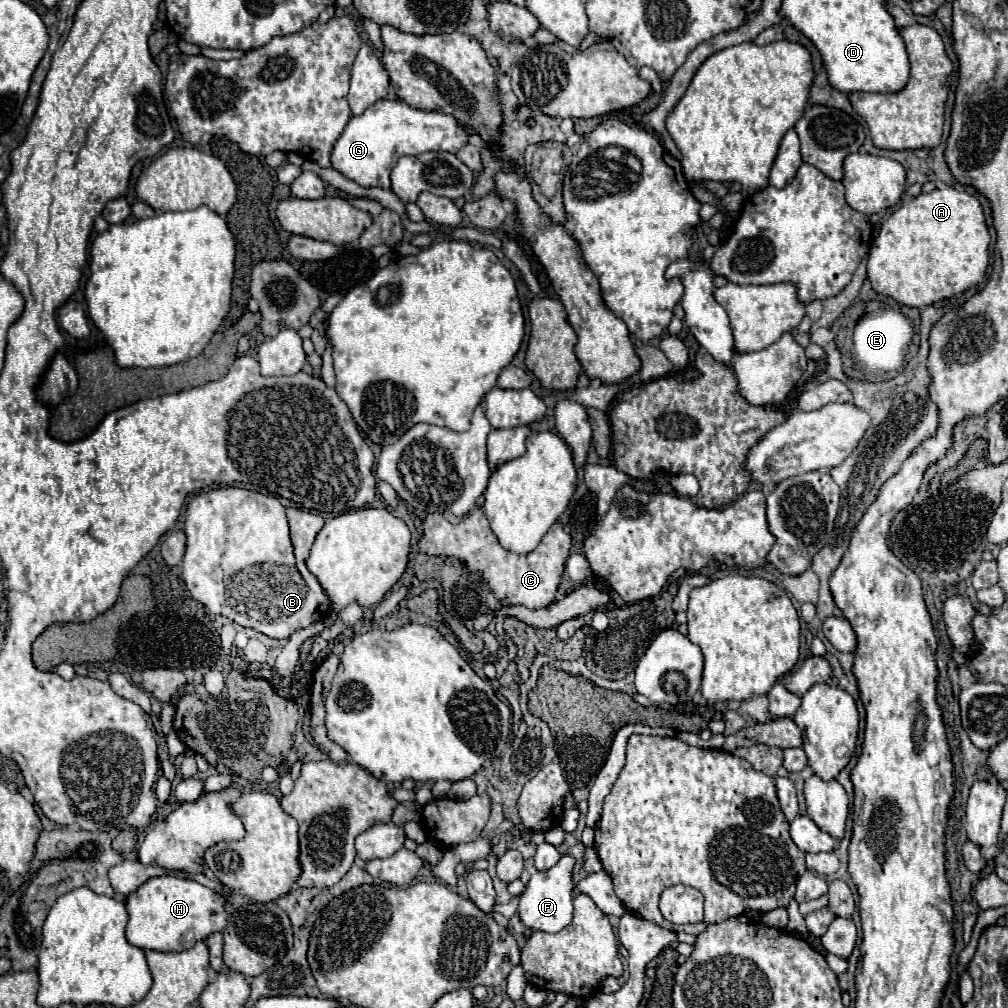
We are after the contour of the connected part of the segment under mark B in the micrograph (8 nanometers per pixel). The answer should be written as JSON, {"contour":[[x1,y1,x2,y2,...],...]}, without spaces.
{"contour":[[234,486,214,488,196,494,188,502,184,516,186,558,182,560,182,580,192,598,202,602,212,614,226,616,232,622,254,628,270,638,288,638,292,632,328,616,328,596,320,590,320,586,308,586,306,580,300,576,298,568,294,566,286,510,274,495]]}

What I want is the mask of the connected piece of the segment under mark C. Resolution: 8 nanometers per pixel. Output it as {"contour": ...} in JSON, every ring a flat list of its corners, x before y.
{"contour":[[480,508,472,510,462,520,448,520,442,514,434,512,424,518,422,524,422,538,418,542,418,552,428,556,442,556,442,558,454,558,466,564,468,572,480,572,482,580,490,588,490,592,502,602,502,604,520,604,531,610,544,608,552,602,556,588,560,584,564,562,568,558,570,550,570,536,564,532,562,524,556,522,538,548,526,556,512,554,504,550,494,534,488,530,488,520,484,518,484,512]]}

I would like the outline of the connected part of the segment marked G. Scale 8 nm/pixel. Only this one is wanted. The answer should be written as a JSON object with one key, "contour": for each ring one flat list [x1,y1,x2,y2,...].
{"contour":[[378,100,372,106,368,106,362,116,352,116,350,118,344,132,334,142,330,162,332,162,334,170,342,172,342,176,346,176,348,180,352,180,352,182,356,182,364,188,384,188,384,190,388,190,390,188,390,170,398,162,398,158,408,156,408,154,422,154,422,152,428,152,428,150,456,154,456,150,460,150,460,146,466,144,466,142,468,142,466,130,456,122,456,118,452,118,448,114,442,114,442,112,436,112,436,110,434,112,416,110,402,100]]}

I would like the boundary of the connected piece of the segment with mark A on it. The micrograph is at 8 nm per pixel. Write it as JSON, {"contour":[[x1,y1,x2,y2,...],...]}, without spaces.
{"contour":[[940,186,928,194,912,198,908,204,902,204,882,222,878,236,870,246,866,272,872,288,878,294,890,296,902,306,920,308,950,298,954,294,962,294,966,288,972,288,978,282,982,282,990,260,988,246,990,246,990,234,984,222,980,202,966,192]]}

